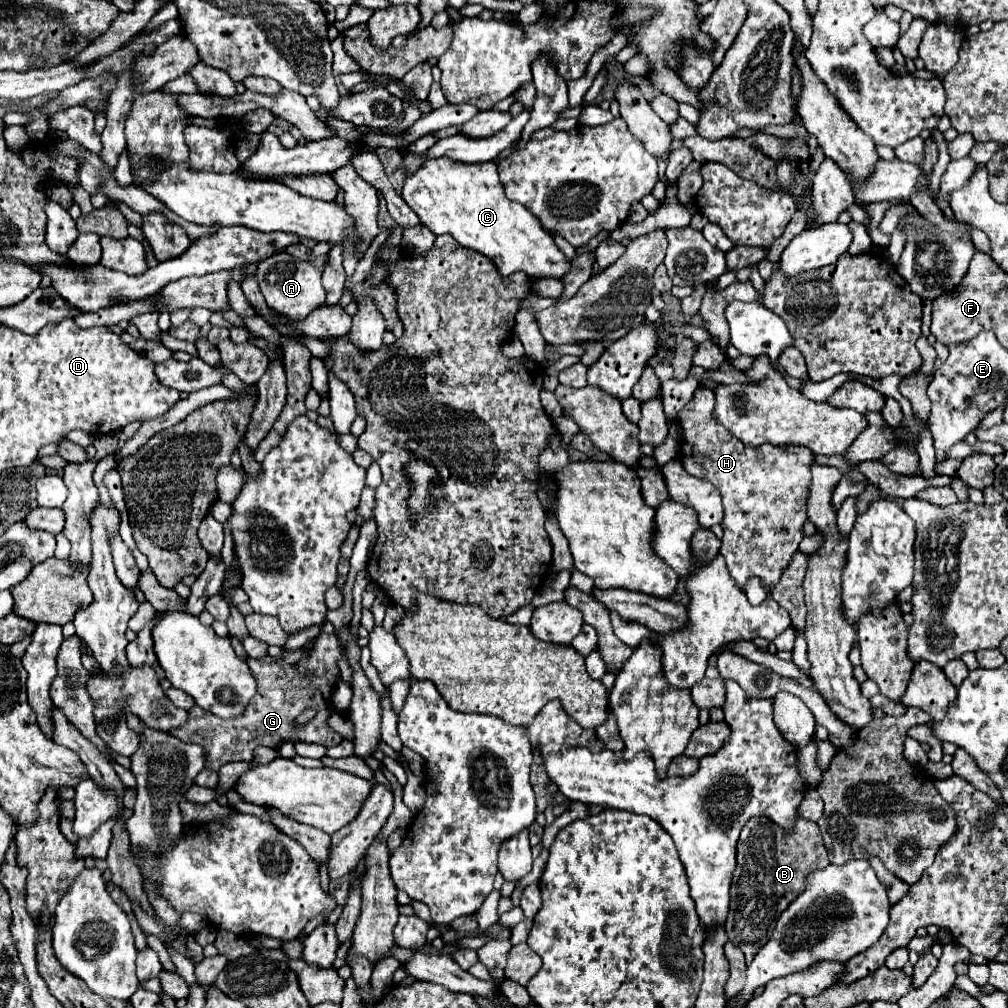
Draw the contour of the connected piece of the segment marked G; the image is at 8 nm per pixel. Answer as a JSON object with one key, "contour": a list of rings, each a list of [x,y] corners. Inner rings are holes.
{"contour":[[[321,633],[313,643],[309,643],[309,651],[305,647],[297,651],[287,651],[283,649],[281,659],[273,657],[263,657],[263,659],[247,659],[253,675],[257,677],[257,695],[249,703],[245,715],[241,719],[217,719],[215,715],[209,715],[207,711],[201,711],[201,707],[189,709],[189,719],[169,731],[169,735],[177,737],[183,743],[195,743],[205,749],[205,767],[211,771],[219,771],[221,765],[225,763],[235,763],[235,761],[253,761],[253,751],[259,745],[279,749],[283,743],[321,743],[323,747],[335,747],[343,741],[343,735],[333,731],[327,725],[327,719],[333,713],[339,713],[347,717],[347,711],[339,711],[331,697],[333,697],[333,685],[337,683],[339,677],[339,665],[337,661],[341,659],[341,645],[335,637],[335,633],[327,635]],[[303,709],[315,709],[317,715],[305,723],[299,725],[295,717]]]}

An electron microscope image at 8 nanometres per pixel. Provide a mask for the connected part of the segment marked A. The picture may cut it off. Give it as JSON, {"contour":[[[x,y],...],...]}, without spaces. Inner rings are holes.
{"contour":[[[277,253],[277,255],[261,261],[255,277],[259,281],[259,287],[261,287],[261,293],[267,301],[267,305],[287,319],[303,321],[313,309],[317,309],[325,303],[325,289],[321,285],[321,271],[315,269],[309,261],[295,259],[289,253]]]}

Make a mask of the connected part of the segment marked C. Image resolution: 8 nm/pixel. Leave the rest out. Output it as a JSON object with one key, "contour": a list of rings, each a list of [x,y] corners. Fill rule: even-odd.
{"contour":[[[435,157],[427,159],[405,179],[401,197],[435,235],[449,233],[461,247],[483,253],[497,265],[501,275],[525,271],[537,277],[563,277],[571,263],[565,261],[553,237],[541,231],[537,219],[533,219],[525,207],[505,199],[499,183],[493,161],[469,165],[449,157]]]}

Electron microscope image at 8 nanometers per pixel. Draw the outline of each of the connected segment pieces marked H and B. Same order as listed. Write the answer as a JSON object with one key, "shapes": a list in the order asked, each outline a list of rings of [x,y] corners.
{"shapes":[[[[699,387],[693,399],[679,411],[677,421],[683,429],[681,461],[689,475],[699,477],[701,473],[701,477],[711,481],[723,497],[725,517],[721,521],[723,539],[719,555],[725,559],[737,587],[745,591],[745,583],[751,577],[757,577],[763,587],[771,591],[803,539],[803,523],[807,519],[805,499],[809,497],[809,463],[815,455],[801,445],[773,447],[765,443],[761,447],[749,447],[717,423],[713,407],[713,389]]],[[[753,817],[743,827],[737,843],[737,867],[733,871],[731,883],[731,905],[725,921],[725,931],[729,941],[733,941],[743,953],[747,963],[761,945],[767,943],[779,915],[789,907],[789,903],[805,891],[805,879],[817,869],[829,865],[829,855],[823,845],[817,823],[797,817],[793,833],[781,831],[773,821],[765,817]]]]}

